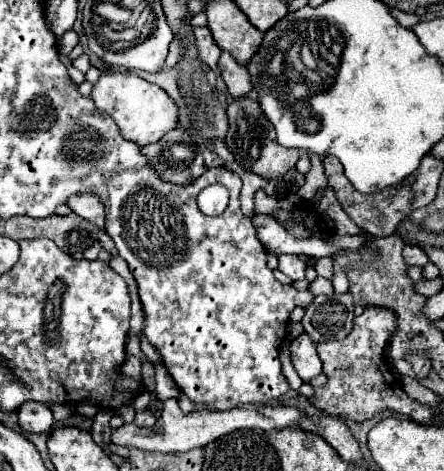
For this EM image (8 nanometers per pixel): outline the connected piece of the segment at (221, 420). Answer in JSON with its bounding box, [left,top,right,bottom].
[111,399,305,453]

